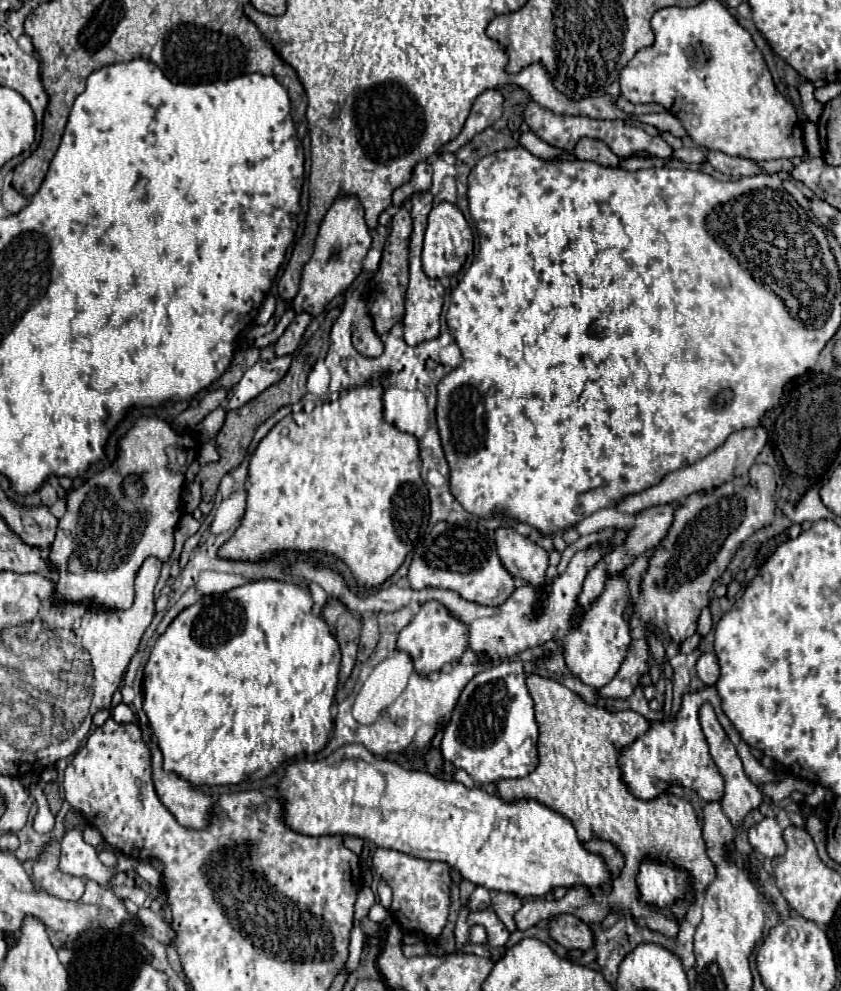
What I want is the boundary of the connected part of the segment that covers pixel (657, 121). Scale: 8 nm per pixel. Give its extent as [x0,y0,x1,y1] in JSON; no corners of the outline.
[643,113,685,137]

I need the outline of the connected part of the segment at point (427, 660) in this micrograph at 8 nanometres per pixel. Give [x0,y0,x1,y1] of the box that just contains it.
[397,601,469,675]

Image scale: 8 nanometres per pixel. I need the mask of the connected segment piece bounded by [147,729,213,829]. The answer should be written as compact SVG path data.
M147 729L147 745L151 749L151 767L153 767L153 783L161 803L175 815L175 819L183 827L201 829L209 821L209 811L213 809L211 797L203 795L203 791L193 789L187 781L179 779L173 773L161 769L163 755L161 749L149 739Z

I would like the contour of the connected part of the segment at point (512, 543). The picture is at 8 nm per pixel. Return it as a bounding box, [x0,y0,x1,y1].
[495,529,549,599]

